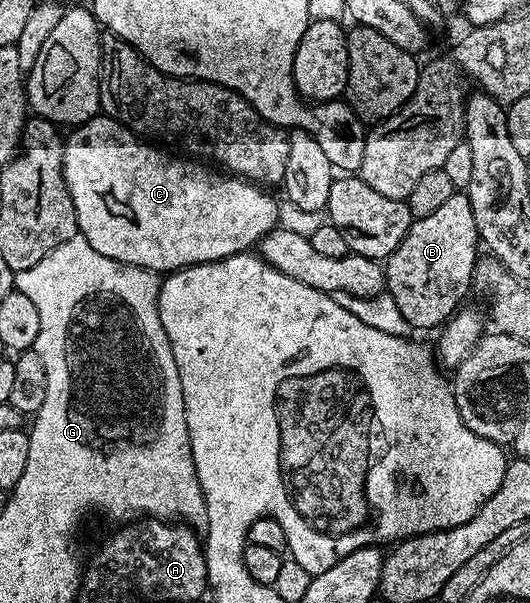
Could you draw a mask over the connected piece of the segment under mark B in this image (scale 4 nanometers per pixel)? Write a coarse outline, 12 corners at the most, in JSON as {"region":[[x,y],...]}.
{"region":[[454,192],[386,259],[413,328],[439,327],[473,289],[478,237]]}

